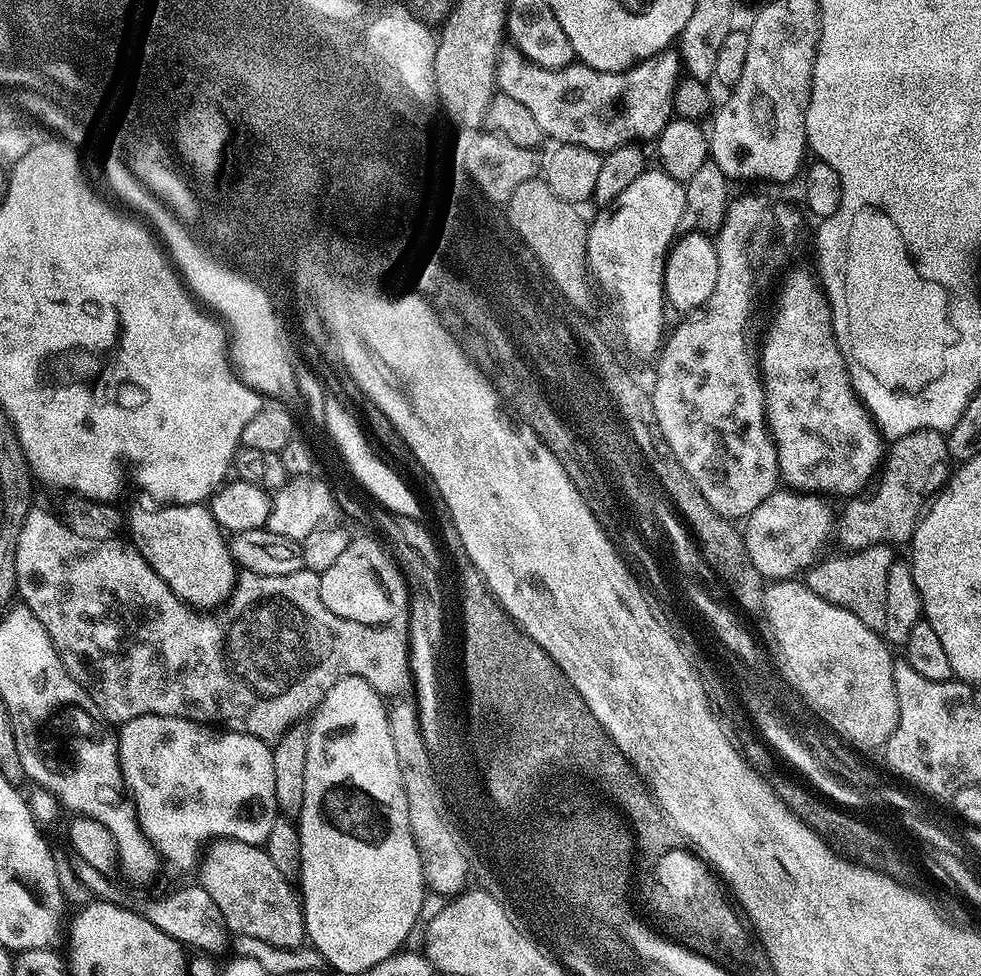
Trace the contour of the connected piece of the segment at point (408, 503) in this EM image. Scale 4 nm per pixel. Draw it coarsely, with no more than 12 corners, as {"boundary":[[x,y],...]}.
{"boundary":[[334,394],[323,429],[380,505],[420,520],[422,506]]}

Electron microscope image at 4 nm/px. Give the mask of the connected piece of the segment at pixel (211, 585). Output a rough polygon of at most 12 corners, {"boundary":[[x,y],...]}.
{"boundary":[[152,506],[131,543],[197,610],[216,610],[238,565],[211,507]]}

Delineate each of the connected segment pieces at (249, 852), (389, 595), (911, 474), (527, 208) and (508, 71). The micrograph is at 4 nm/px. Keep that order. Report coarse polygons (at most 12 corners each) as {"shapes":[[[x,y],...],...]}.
{"shapes":[[[217,838],[199,887],[229,933],[305,943],[293,881],[259,844]],[[349,539],[320,573],[326,610],[391,625],[409,588],[376,540]],[[895,437],[869,500],[834,528],[841,549],[907,545],[950,476],[948,437]],[[542,178],[513,220],[573,306],[587,305],[588,224]],[[516,47],[495,87],[552,142],[607,154],[673,115],[681,56],[543,68]]]}

